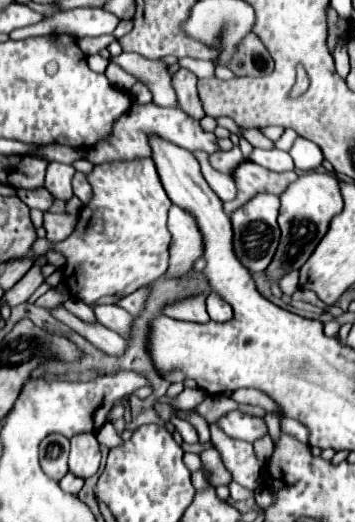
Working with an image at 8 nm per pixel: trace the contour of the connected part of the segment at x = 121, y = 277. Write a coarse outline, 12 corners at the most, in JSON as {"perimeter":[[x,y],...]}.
{"perimeter":[[155,161],[95,165],[93,199],[55,245],[93,305],[169,265],[171,201]]}

